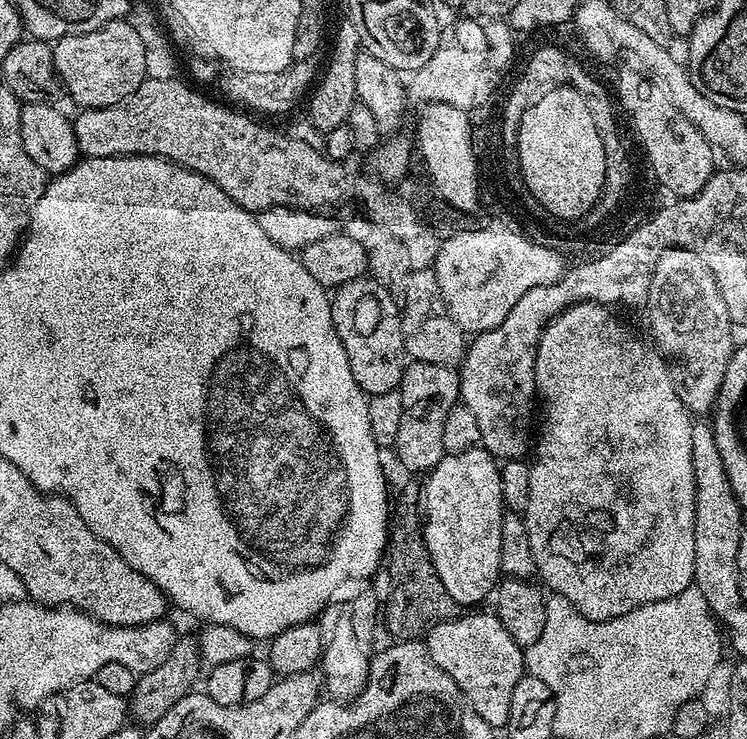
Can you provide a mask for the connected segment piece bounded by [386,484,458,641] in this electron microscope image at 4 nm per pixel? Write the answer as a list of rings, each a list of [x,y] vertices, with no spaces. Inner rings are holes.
[[[408,484],[400,492],[400,497],[394,500],[394,515],[390,520],[390,531],[388,534],[388,546],[386,549],[386,568],[388,564],[388,580],[392,583],[392,589],[388,592],[388,632],[397,641],[402,640],[420,640],[427,637],[435,624],[442,620],[451,620],[457,615],[458,605],[450,594],[446,594],[446,586],[438,578],[434,570],[432,560],[421,541],[412,532],[408,532],[408,512],[412,512],[421,507],[422,492],[419,487]]]

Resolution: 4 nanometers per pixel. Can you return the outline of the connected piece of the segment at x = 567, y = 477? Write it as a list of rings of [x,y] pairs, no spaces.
[[[571,304],[561,316],[555,316],[547,324],[541,335],[537,346],[536,386],[542,414],[544,410],[544,425],[538,428],[540,445],[535,445],[536,461],[533,459],[530,464],[530,502],[522,514],[543,587],[549,593],[566,598],[591,620],[622,618],[622,614],[630,614],[630,610],[638,610],[638,606],[674,598],[674,594],[682,594],[682,590],[694,583],[694,420],[678,396],[667,361],[647,339],[635,336],[612,312],[615,311],[606,304]]]

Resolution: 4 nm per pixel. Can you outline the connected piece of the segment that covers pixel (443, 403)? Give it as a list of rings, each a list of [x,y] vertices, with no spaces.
[[[412,360],[405,367],[398,391],[402,394],[402,423],[394,453],[402,467],[424,474],[446,455],[442,442],[443,427],[450,410],[461,399],[460,374],[455,367],[446,364]]]

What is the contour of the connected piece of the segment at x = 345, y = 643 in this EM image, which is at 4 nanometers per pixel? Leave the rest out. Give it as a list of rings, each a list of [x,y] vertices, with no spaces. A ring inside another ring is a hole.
[[[364,578],[342,582],[328,599],[328,605],[318,617],[324,648],[320,651],[318,671],[322,688],[333,701],[351,702],[366,686],[370,651],[364,644],[372,640],[376,632],[376,592]]]

